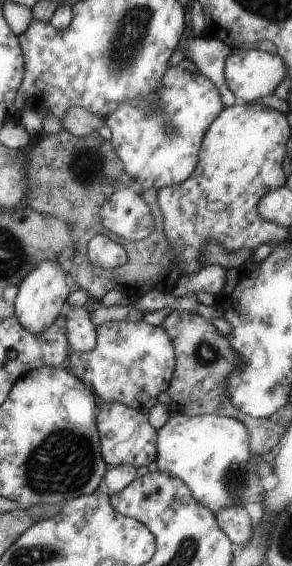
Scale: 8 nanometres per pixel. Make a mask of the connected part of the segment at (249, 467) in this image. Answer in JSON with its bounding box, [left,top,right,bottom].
[157,411,265,513]

